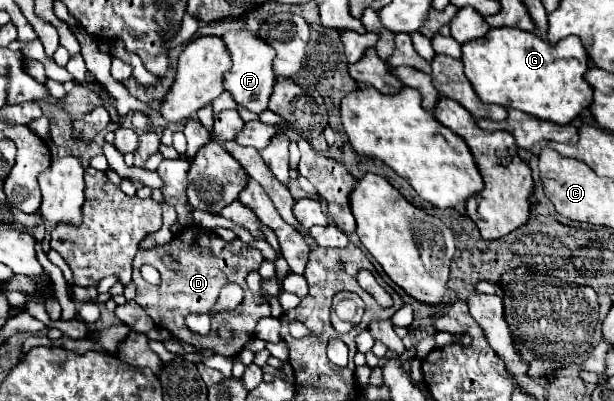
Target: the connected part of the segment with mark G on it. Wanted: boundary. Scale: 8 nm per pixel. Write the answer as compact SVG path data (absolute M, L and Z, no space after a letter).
M492 28L482 40L462 44L464 74L486 104L516 108L554 124L570 124L592 104L592 88L584 80L588 52L580 38L568 36L556 44L518 28Z

